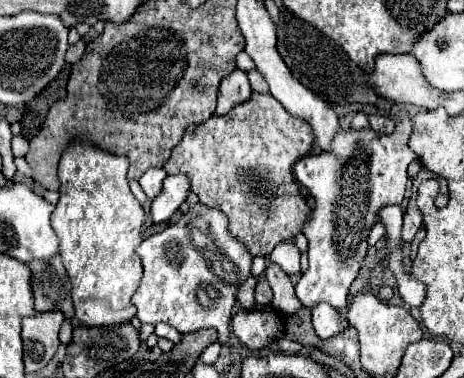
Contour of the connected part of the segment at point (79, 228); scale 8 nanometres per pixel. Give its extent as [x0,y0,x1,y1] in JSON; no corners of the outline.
[52,141,144,327]

